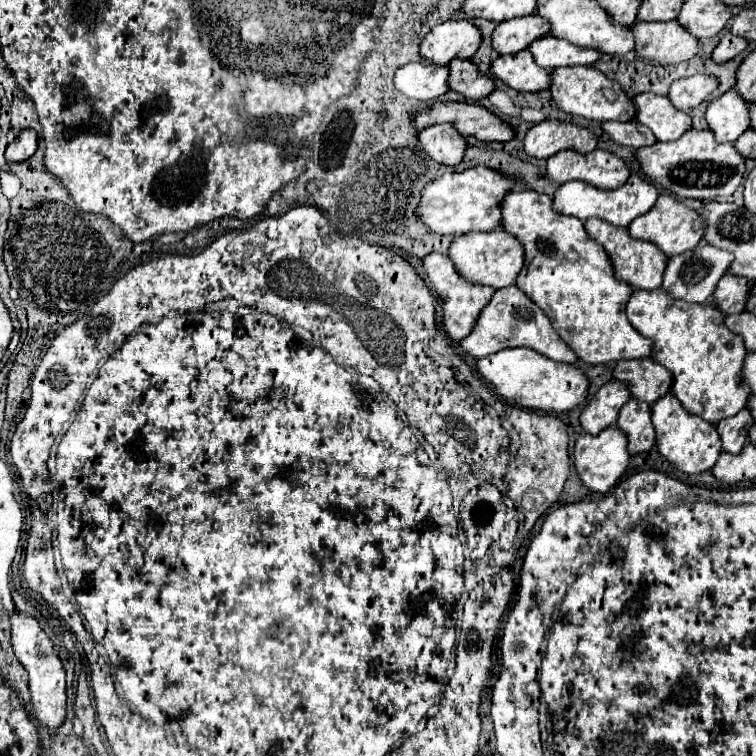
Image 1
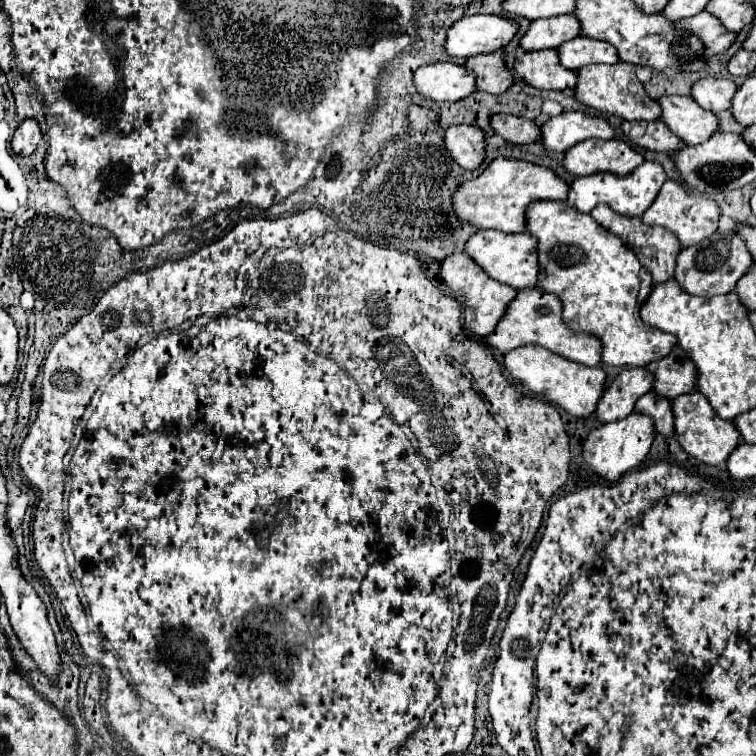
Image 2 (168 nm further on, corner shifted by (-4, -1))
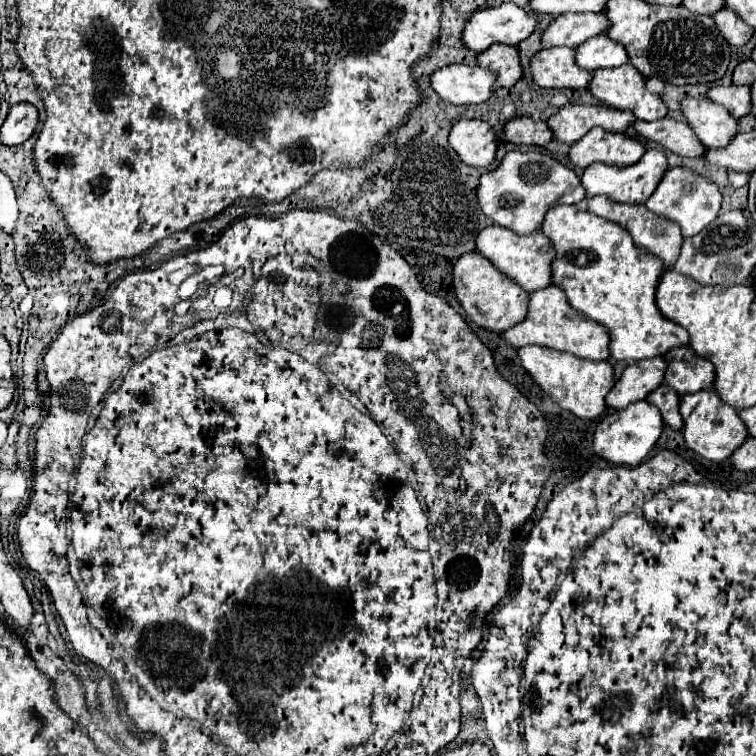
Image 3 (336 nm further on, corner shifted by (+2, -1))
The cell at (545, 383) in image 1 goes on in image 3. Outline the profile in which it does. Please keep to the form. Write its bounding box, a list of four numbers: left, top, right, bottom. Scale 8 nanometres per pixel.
[518,345,614,419]

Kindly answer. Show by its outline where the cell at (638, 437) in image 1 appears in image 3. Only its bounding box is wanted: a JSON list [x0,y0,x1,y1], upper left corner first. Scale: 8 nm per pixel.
[648,385,682,431]

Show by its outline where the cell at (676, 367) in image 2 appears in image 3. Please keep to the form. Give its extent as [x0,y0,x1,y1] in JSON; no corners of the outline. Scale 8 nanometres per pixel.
[664,347,714,395]

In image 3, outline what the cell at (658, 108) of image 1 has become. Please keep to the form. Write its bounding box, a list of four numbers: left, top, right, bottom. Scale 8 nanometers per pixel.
[682,99,738,149]

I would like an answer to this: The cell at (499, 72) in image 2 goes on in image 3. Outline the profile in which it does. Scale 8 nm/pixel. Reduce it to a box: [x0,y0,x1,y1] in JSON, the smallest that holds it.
[478,43,522,87]

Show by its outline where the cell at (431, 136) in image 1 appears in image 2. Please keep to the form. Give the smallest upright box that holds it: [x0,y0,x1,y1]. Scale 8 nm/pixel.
[444,125,484,169]

